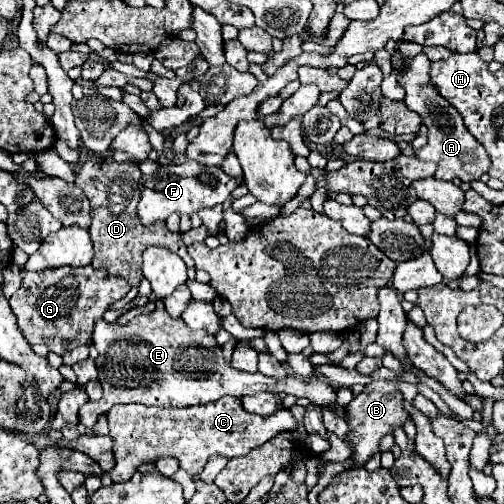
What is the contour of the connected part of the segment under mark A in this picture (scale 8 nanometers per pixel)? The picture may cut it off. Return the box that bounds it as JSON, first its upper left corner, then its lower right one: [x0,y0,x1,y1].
[390,50,490,182]

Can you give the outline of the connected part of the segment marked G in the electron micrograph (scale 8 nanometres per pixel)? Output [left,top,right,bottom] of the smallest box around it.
[12,266,128,354]

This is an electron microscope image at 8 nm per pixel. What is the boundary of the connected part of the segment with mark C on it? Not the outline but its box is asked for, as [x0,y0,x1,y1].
[108,398,296,482]

